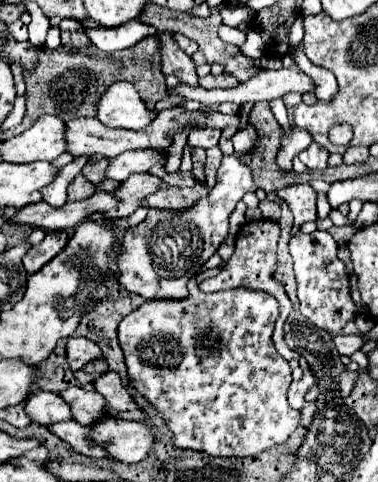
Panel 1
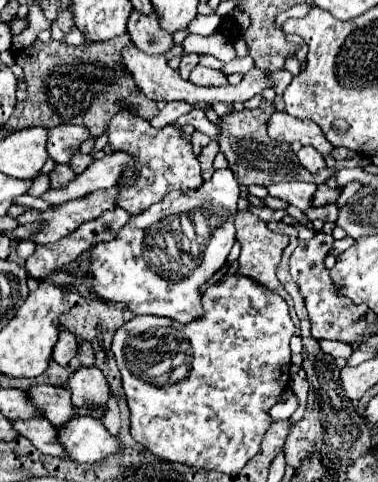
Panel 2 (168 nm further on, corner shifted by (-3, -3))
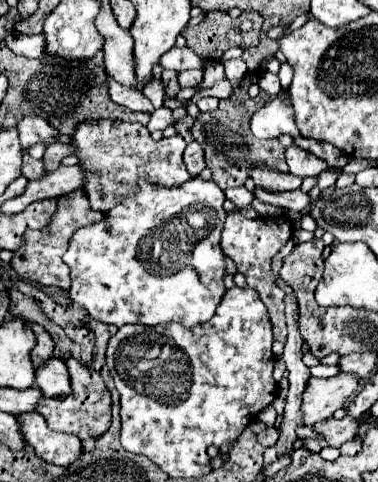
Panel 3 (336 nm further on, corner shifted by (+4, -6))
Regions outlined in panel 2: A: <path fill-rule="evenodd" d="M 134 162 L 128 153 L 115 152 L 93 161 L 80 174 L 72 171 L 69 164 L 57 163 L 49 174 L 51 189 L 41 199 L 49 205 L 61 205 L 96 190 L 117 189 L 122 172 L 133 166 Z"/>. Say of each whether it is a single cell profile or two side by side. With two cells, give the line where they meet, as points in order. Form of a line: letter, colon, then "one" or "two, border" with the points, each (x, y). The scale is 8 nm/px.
A: two, border (76, 174), (74, 178), (62, 186), (51, 188)

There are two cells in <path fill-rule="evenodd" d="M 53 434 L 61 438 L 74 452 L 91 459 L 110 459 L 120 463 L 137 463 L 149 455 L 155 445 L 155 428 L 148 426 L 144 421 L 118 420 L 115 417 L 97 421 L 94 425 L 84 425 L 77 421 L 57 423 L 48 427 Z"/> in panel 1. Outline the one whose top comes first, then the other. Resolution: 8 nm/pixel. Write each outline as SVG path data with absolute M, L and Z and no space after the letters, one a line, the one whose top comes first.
M110 417L91 426L90 441L105 449L106 459L132 464L149 455L156 442L155 432L144 421Z
M77 421L57 423L48 427L53 434L61 438L74 452L91 459L106 459L106 451L90 441L91 426Z

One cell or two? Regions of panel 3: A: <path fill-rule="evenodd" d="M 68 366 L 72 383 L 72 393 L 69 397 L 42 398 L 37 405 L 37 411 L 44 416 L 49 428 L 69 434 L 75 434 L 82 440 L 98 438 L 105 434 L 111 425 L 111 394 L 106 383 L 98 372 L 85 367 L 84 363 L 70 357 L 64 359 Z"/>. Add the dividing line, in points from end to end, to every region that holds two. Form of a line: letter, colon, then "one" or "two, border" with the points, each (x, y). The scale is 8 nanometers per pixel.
A: one

